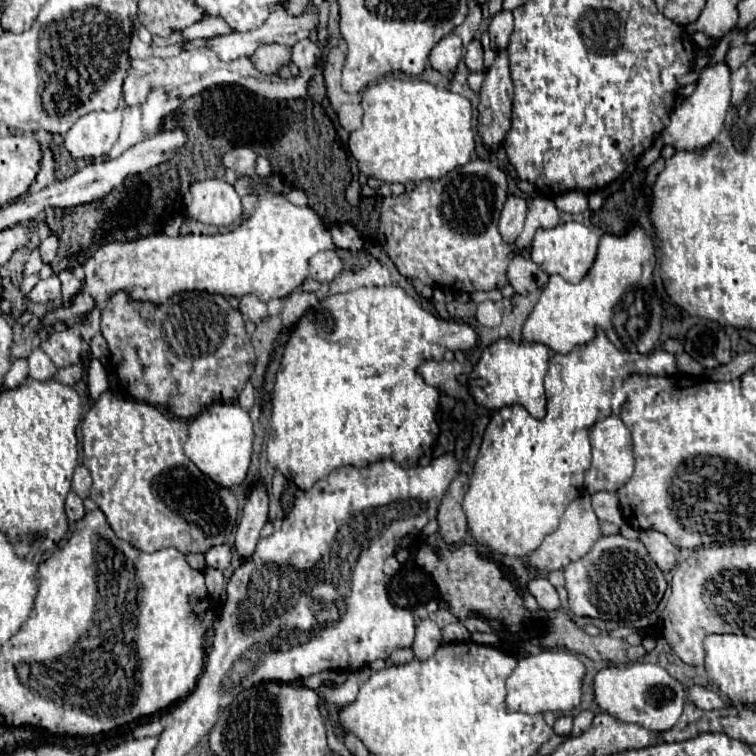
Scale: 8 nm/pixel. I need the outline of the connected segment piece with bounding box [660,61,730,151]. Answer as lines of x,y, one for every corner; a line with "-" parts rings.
724,61
708,65
700,73
694,93
688,99
684,99
670,115
670,125
660,135
662,143
672,145
674,149
688,149
688,151
712,143
724,125
724,117
730,107
730,81
728,79
730,79
730,67

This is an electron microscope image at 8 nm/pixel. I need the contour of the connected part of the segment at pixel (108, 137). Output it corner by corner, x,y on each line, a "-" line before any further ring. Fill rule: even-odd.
120,105
116,111
94,111
80,117
74,127
64,137
64,147
70,151
72,157
84,159
98,159
108,155
112,145
118,139
120,125
122,125
124,107

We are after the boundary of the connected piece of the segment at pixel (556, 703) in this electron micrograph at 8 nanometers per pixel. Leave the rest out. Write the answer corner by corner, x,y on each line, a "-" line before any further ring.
546,649
538,655
524,657
508,677
508,709
522,713
544,711
572,711
582,701
582,679
586,675
584,663
568,649

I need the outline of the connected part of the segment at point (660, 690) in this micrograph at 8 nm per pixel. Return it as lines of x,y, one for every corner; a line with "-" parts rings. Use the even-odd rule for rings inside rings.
634,663
630,667
608,667
600,671
594,677
594,695
596,703
612,717
642,725
654,733
670,731
678,723
686,703
684,687
654,663

